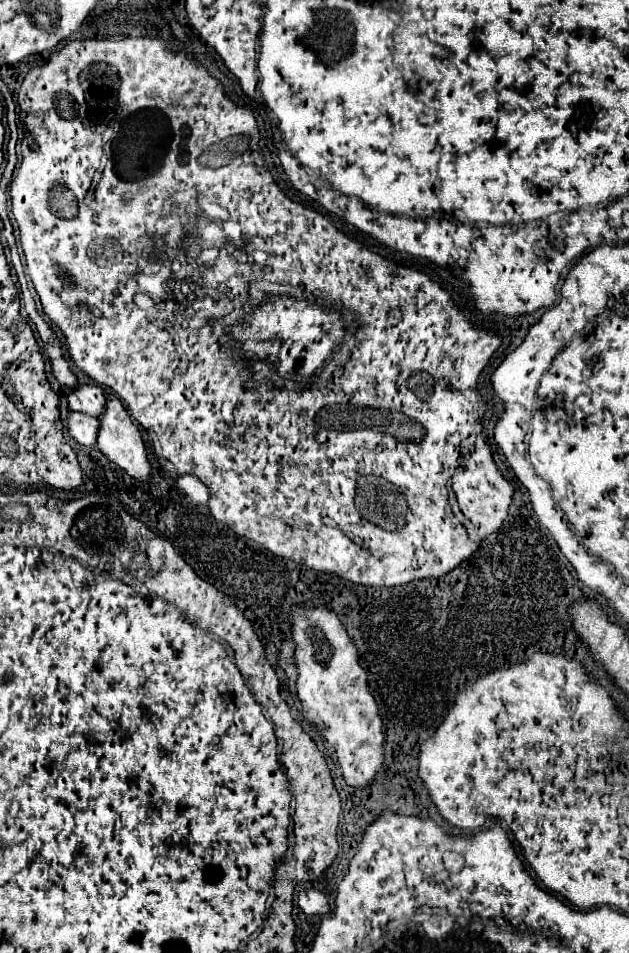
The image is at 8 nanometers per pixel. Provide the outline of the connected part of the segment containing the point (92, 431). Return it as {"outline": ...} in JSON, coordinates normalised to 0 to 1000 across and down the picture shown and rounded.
{"outline":[[[111,432],[108,453],[124,466],[149,470],[153,460],[156,460],[156,447],[159,447],[159,443],[153,443],[153,439],[140,439],[140,434]]]}

